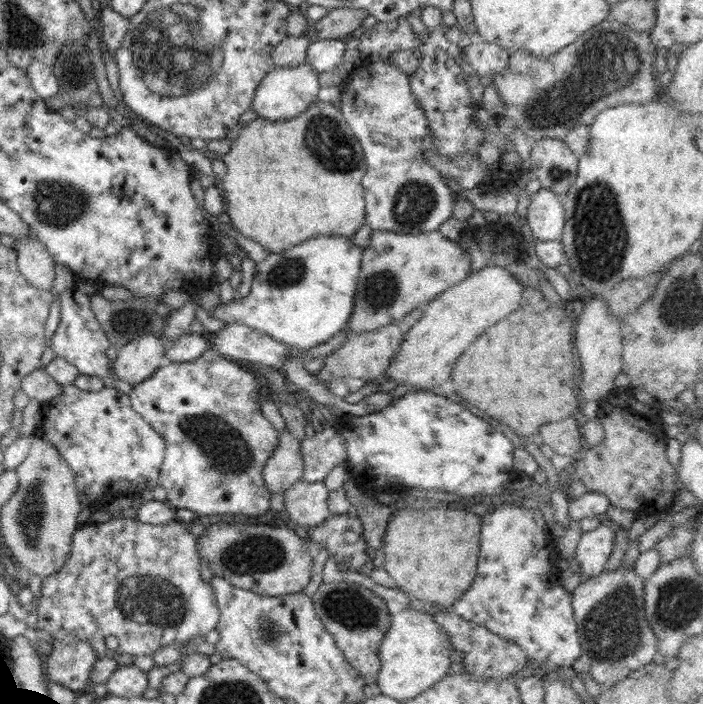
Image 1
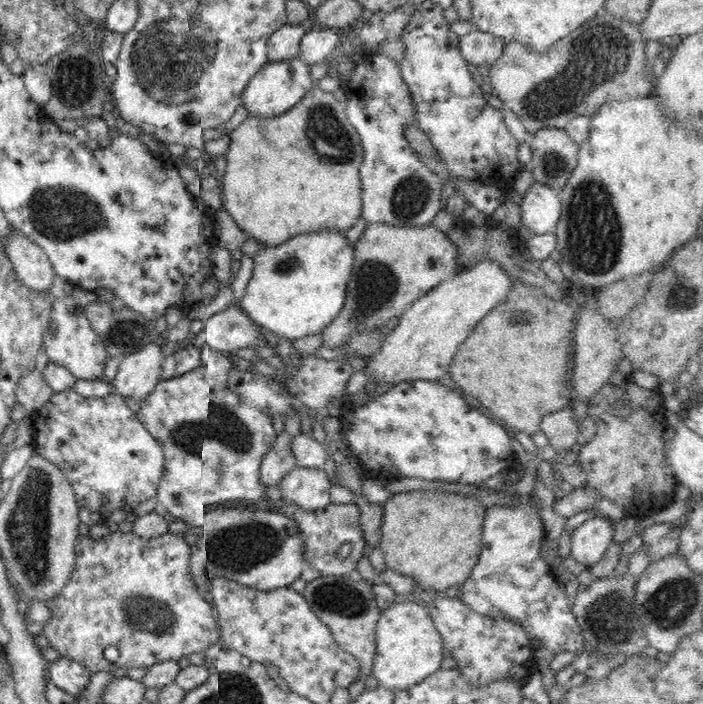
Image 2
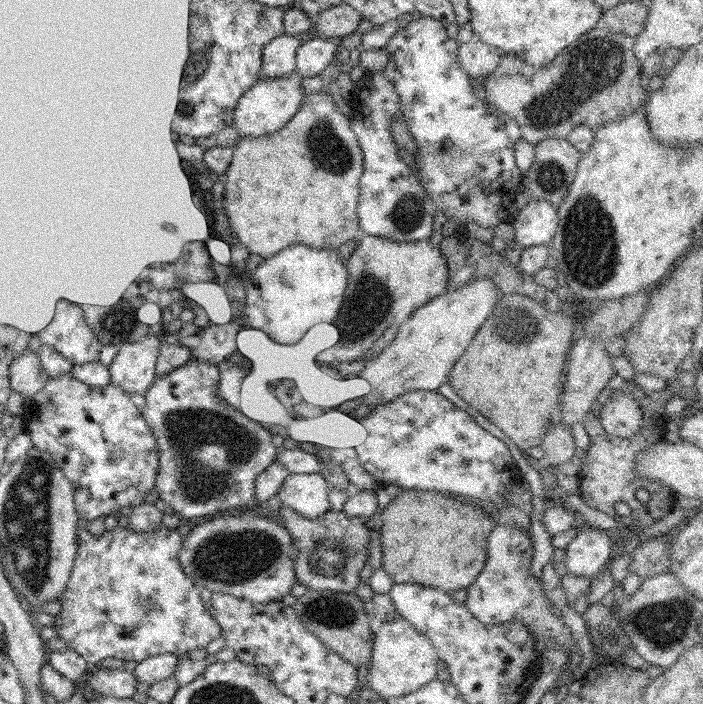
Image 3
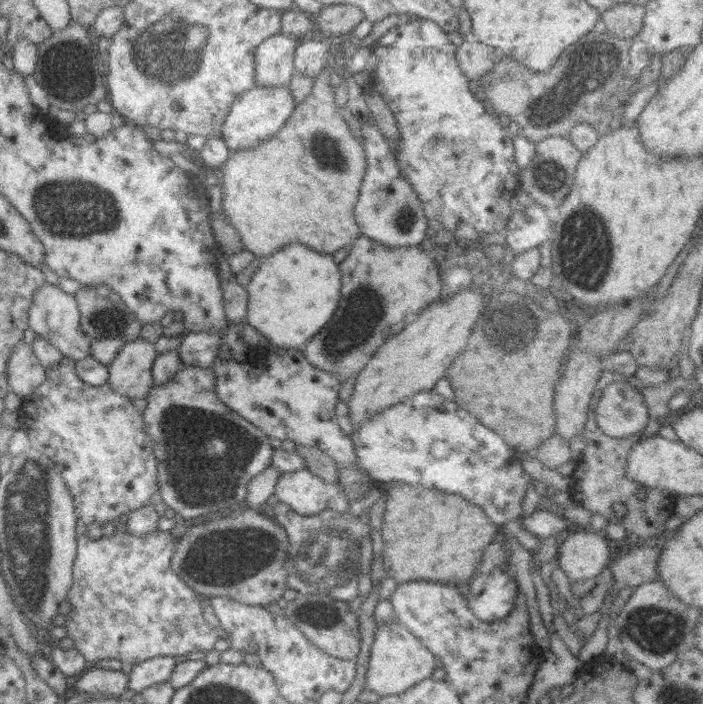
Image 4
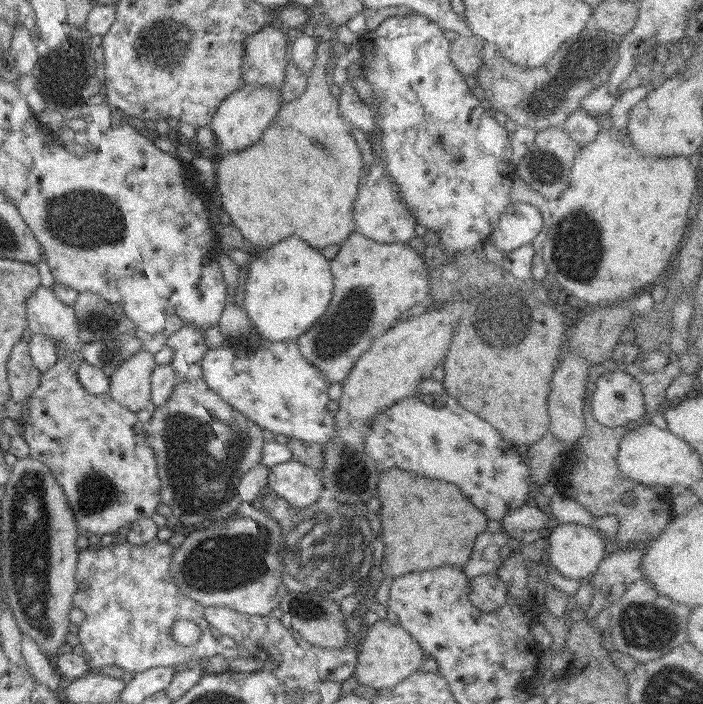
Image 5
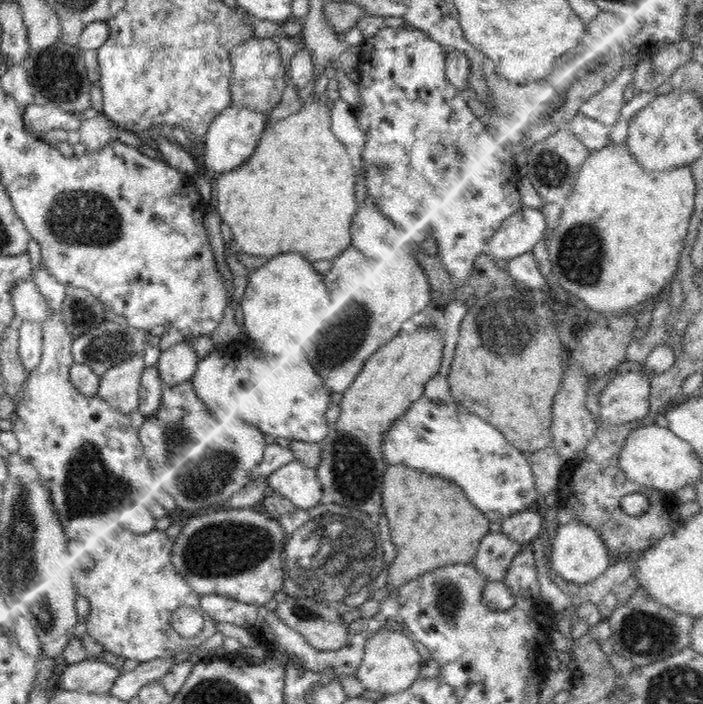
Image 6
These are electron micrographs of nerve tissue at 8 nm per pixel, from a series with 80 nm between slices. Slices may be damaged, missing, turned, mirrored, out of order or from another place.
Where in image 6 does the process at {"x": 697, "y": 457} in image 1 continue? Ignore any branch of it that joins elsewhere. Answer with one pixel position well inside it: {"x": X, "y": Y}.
{"x": 653, "y": 456}

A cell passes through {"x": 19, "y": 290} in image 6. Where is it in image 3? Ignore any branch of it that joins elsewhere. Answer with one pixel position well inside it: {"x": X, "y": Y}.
{"x": 59, "y": 322}

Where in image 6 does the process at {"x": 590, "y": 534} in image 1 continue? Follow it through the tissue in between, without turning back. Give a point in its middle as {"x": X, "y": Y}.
{"x": 579, "y": 555}

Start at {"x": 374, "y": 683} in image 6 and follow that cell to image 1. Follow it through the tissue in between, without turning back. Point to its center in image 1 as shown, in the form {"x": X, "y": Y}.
{"x": 415, "y": 654}

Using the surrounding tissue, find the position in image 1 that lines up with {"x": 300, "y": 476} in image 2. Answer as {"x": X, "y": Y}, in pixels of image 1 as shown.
{"x": 301, "y": 486}

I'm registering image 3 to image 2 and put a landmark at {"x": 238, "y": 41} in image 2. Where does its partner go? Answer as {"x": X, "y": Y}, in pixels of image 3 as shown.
{"x": 239, "y": 51}

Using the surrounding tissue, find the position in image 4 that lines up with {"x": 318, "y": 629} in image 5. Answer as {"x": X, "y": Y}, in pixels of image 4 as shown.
{"x": 321, "y": 636}

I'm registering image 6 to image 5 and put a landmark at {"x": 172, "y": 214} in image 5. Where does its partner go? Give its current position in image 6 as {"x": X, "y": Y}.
{"x": 170, "y": 225}

